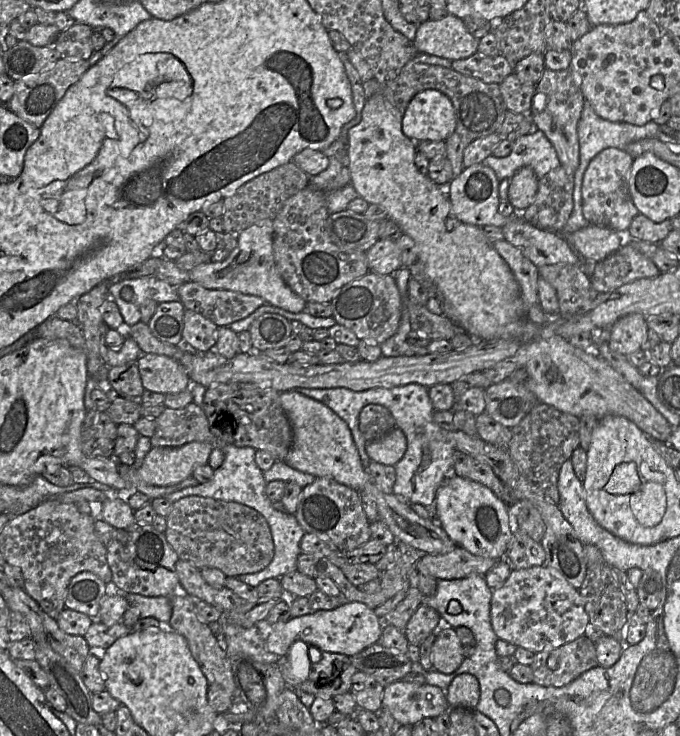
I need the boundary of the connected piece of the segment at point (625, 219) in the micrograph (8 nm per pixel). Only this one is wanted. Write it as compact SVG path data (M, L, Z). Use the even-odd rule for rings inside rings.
M608 148L589 163L582 180L582 212L591 225L627 234L635 216L639 214L629 191L629 176L634 158L624 150Z

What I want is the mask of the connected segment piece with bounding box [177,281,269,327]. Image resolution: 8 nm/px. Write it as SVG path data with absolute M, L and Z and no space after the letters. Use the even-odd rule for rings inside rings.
M189 281L177 286L179 301L186 310L201 314L218 327L228 326L246 318L262 305L269 304L263 298L224 289L207 289L196 282Z

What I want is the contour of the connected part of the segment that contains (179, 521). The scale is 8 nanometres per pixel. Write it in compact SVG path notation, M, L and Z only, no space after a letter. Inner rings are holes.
M189 496L172 504L168 516L165 536L179 559L189 561L197 568L216 568L227 577L256 573L266 568L274 557L274 542L267 520L255 509L244 504Z

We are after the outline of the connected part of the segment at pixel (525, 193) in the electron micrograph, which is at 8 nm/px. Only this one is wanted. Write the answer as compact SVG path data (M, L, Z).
M529 167L519 169L508 181L509 202L517 211L524 211L535 200L538 178Z

